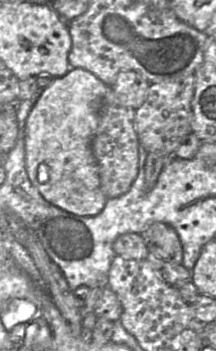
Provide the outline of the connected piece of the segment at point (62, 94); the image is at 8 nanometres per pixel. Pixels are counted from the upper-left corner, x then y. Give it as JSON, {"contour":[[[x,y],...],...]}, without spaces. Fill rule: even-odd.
{"contour":[[[70,68],[62,77],[55,77],[52,83],[43,89],[43,92],[37,103],[31,109],[25,130],[25,167],[32,185],[39,191],[42,197],[52,205],[77,216],[95,216],[99,214],[107,201],[106,196],[101,190],[100,175],[97,162],[92,151],[92,139],[95,135],[99,123],[99,114],[103,105],[103,99],[107,93],[107,85],[98,79],[91,72],[81,68]]]}

